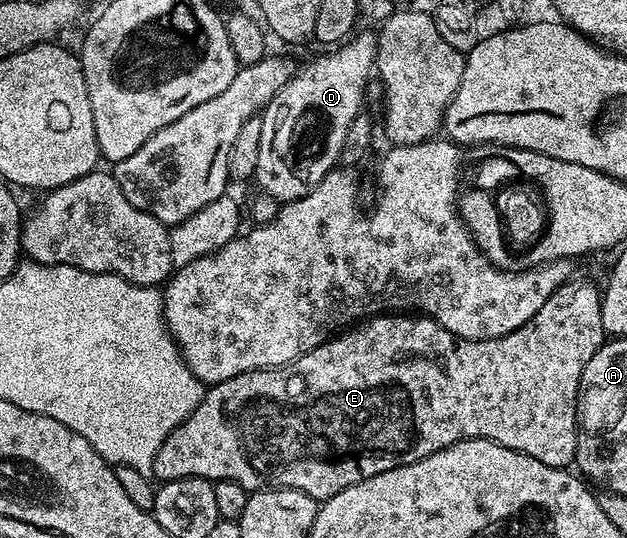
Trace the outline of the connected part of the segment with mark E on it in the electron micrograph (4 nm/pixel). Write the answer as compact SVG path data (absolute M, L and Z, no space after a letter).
M568 279L545 302L542 310L534 314L530 323L493 340L458 340L435 320L429 320L420 314L381 314L365 319L359 326L349 327L333 335L306 355L299 356L291 364L285 364L283 368L259 368L257 372L238 374L226 382L211 385L187 421L186 428L192 433L179 433L180 460L192 467L189 468L191 475L199 476L202 480L237 480L243 488L249 490L297 488L299 492L305 492L317 502L329 500L334 494L366 478L374 478L374 474L394 470L399 464L418 462L432 452L457 444L459 440L492 440L530 458L538 458L538 462L546 466L567 469L576 459L576 410L580 398L582 370L586 362L590 362L590 358L594 358L594 354L606 342L600 317L601 295L601 289L595 288L588 280Z

